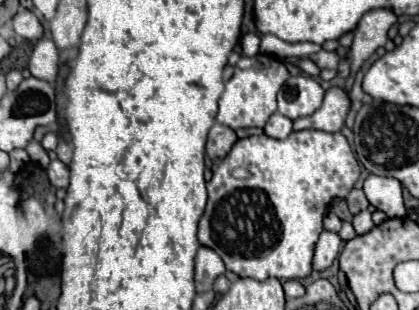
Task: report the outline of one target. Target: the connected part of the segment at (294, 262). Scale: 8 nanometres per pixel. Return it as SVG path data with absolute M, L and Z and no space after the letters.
M306 129L306 131L292 131L292 135L288 139L272 139L268 135L252 135L246 139L238 139L236 145L232 147L232 151L224 157L224 161L220 163L220 167L214 171L210 183L208 183L208 203L206 203L206 211L200 219L198 225L198 241L210 249L214 249L222 261L226 263L226 269L234 271L238 277L252 277L258 281L264 281L268 277L276 277L280 281L290 281L290 279L306 279L312 275L312 259L314 259L314 249L318 243L320 233L324 231L322 227L322 219L328 211L328 205L338 199L338 197L346 197L350 193L350 189L354 187L354 183L360 177L360 165L346 141L346 137L342 133L326 133L326 131L318 131L318 129Z

